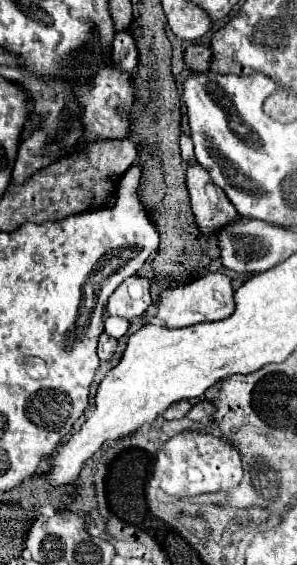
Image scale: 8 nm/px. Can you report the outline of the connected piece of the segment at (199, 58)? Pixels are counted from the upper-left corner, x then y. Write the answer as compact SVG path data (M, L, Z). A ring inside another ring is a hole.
M192 44L184 52L184 64L190 72L208 72L210 68L210 48L204 44Z

